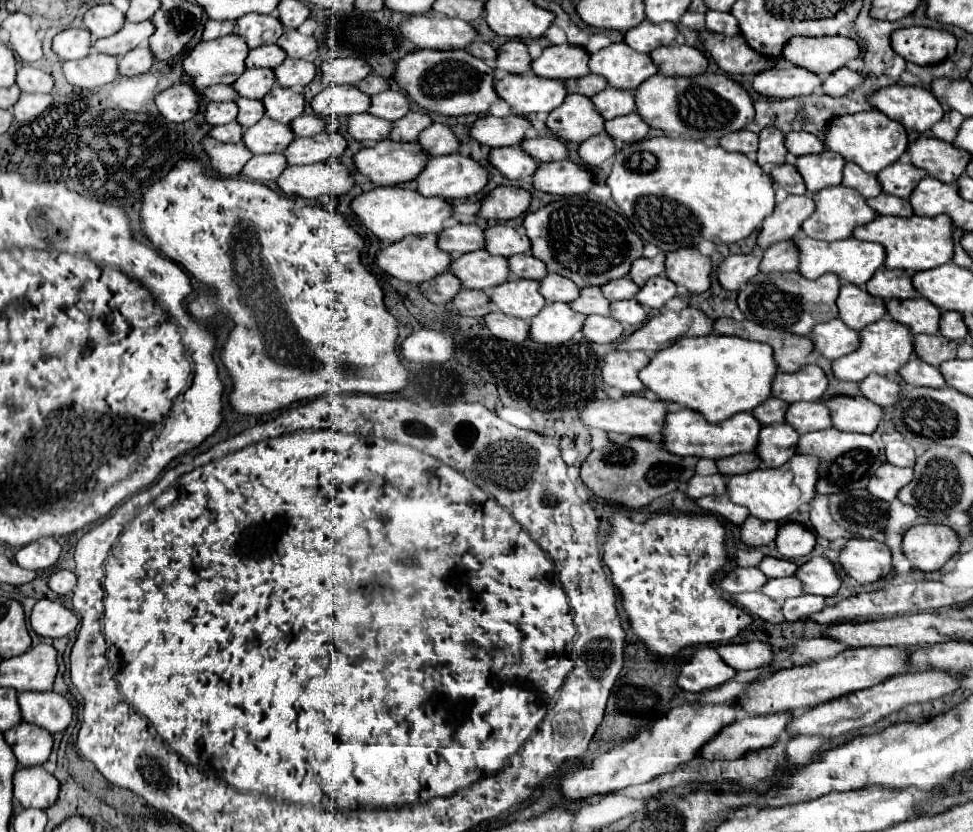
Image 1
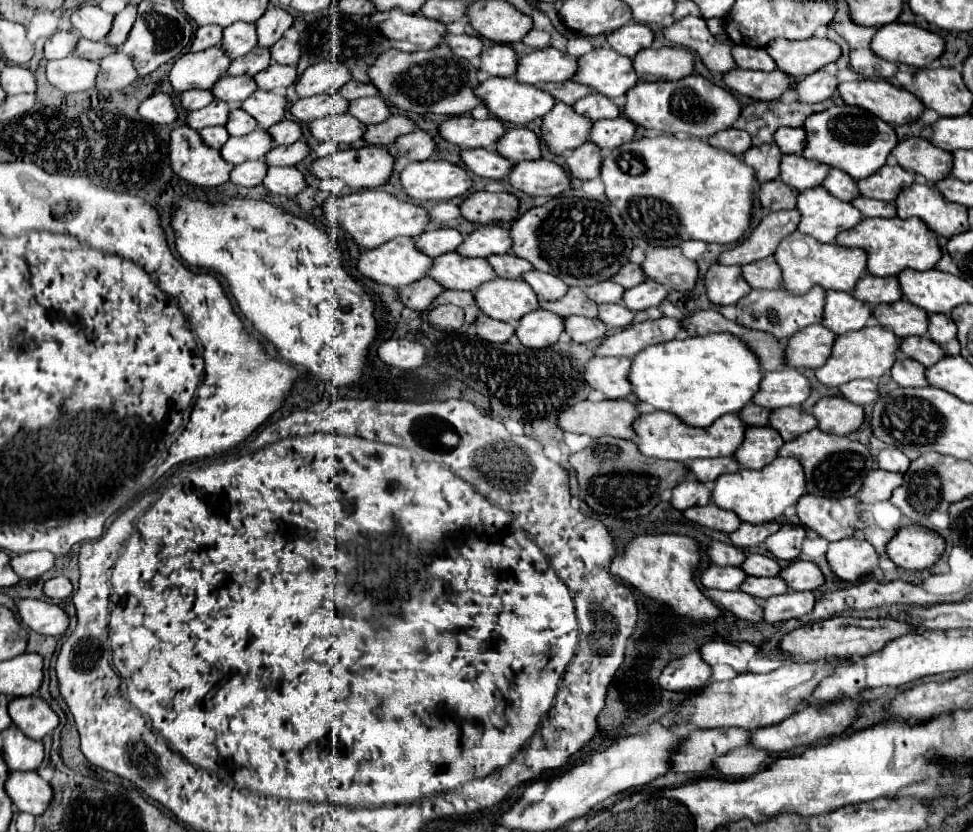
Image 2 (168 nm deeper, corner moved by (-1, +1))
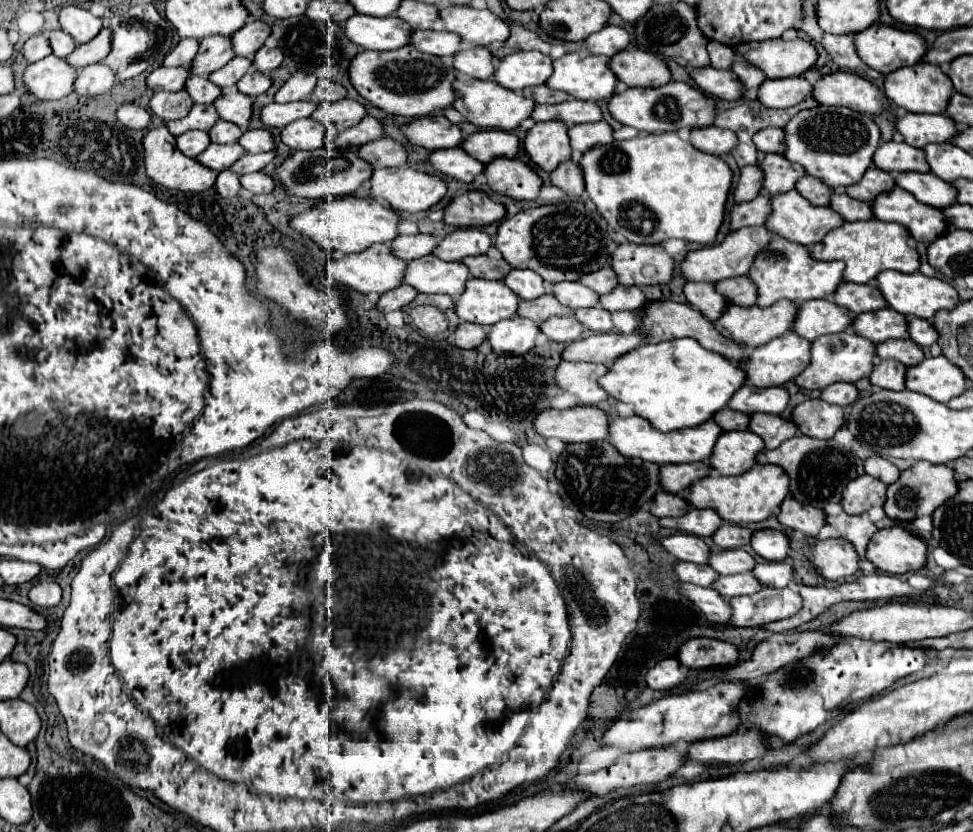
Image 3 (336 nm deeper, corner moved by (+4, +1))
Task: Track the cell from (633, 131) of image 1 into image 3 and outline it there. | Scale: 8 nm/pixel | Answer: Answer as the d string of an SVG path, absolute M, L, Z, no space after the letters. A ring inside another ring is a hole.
M593 122L593 124L575 124L567 130L571 148L577 152L587 152L587 148L609 144L613 140L613 130L607 122Z

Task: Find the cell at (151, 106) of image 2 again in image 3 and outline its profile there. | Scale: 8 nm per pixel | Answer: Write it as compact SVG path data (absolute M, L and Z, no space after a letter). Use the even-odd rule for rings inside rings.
M125 104L121 106L117 112L117 122L131 128L131 130L143 130L149 126L149 120L151 120L151 114L141 108L141 106L135 106L135 104Z

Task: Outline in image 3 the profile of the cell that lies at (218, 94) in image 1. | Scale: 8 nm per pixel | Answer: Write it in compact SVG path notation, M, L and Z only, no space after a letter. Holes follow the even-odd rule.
M179 90L179 92L159 92L149 100L147 110L153 116L159 116L163 122L169 120L177 120L187 116L187 112L191 110L193 100L187 96L187 92Z

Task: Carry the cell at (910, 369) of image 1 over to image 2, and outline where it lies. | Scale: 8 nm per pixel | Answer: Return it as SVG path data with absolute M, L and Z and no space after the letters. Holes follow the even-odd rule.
M912 358L896 360L896 364L892 366L892 380L898 382L900 386L926 386L928 384L926 368Z

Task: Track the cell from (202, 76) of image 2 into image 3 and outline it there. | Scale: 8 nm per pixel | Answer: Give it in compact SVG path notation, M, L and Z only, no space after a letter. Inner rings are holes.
M157 68L147 76L147 88L151 92L177 92L189 78L189 68Z

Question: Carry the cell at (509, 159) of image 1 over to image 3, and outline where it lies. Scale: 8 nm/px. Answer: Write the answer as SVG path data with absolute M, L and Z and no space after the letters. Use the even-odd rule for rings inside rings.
M461 148L433 150L427 160L439 174L455 178L459 182L473 182L473 178L485 168L485 164L467 156L467 152L463 152Z

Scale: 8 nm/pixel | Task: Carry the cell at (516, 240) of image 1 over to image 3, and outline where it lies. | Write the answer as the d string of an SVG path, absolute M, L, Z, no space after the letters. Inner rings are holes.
M463 228L447 234L433 250L433 254L441 260L453 262L461 260L463 256L473 256L473 254L485 254L491 246L491 238L477 230L477 228Z

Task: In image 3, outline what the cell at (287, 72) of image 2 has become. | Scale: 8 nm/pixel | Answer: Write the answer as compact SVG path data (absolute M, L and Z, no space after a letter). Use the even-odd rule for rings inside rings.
M249 70L239 82L237 82L237 88L239 92L243 92L245 96L259 96L263 92L267 92L267 88L271 86L271 78L267 74L259 74L255 70Z

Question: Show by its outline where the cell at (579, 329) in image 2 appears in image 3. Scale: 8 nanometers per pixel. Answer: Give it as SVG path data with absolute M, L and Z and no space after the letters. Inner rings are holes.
M553 316L549 320L545 320L543 324L539 324L539 330L553 342L573 342L577 338L581 338L583 326L575 320L575 318L561 318L561 316Z

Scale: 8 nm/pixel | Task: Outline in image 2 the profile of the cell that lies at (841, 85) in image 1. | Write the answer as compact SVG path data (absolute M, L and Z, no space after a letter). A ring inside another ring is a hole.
M818 70L810 76L806 76L804 80L796 82L796 92L798 92L798 100L802 102L822 102L832 98L838 92L838 78Z

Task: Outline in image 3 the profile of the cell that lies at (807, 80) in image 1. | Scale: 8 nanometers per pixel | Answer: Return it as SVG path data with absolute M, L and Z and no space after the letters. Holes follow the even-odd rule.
M711 66L705 68L693 68L689 70L689 76L693 78L695 86L709 94L723 100L739 100L741 98L741 84L731 70L717 70Z

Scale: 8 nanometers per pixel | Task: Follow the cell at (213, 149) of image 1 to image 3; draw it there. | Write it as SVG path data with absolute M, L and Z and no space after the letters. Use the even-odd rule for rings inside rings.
M165 126L153 128L143 136L143 150L145 150L143 164L145 164L147 176L165 188L181 190L181 192L203 192L215 184L217 172L203 168L197 160L193 160L189 156L183 156L183 152L179 152L179 148L175 148L175 136L171 136Z

